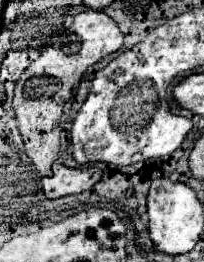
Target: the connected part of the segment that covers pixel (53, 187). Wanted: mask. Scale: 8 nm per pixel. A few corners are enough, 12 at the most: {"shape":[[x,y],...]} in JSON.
{"shape":[[54,164],[42,178],[46,198],[90,190],[100,180],[96,166],[74,170]]}

